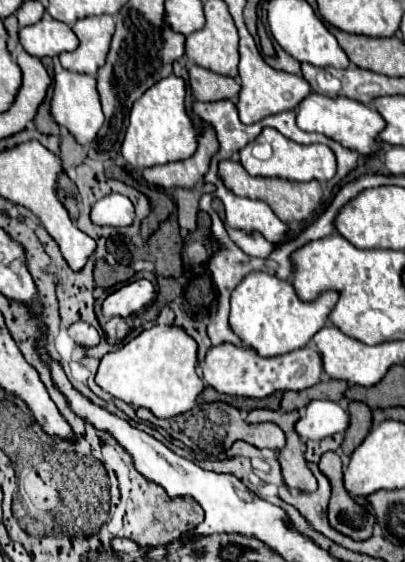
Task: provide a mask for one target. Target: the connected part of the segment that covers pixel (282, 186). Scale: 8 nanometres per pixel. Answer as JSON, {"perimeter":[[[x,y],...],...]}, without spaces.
{"perimeter":[[[223,161],[219,163],[219,175],[227,189],[231,189],[239,197],[249,197],[249,199],[261,199],[265,201],[273,213],[285,221],[285,223],[303,223],[313,215],[313,211],[319,207],[323,199],[323,189],[319,181],[307,181],[307,183],[297,183],[297,181],[287,181],[287,179],[277,179],[277,177],[251,177],[241,163],[235,161]]]}

